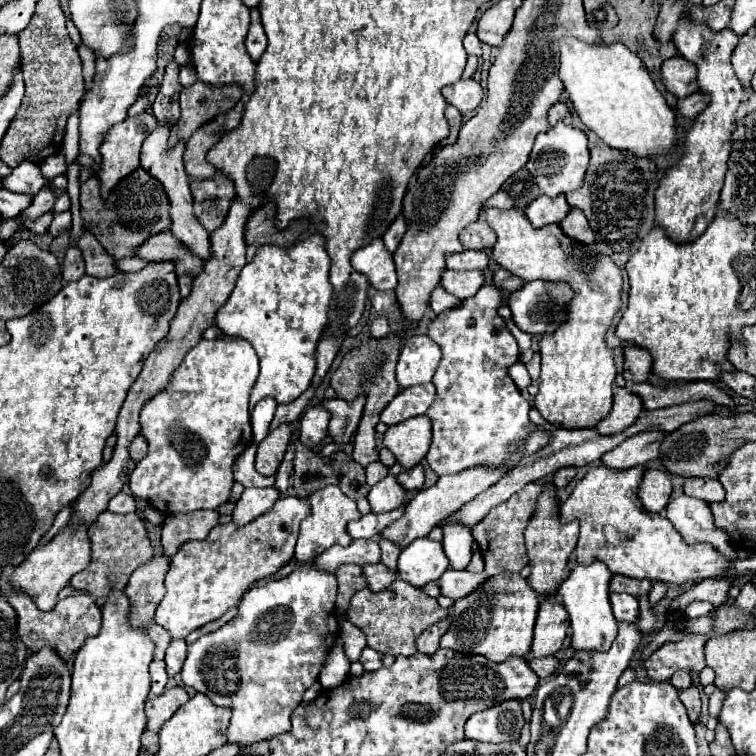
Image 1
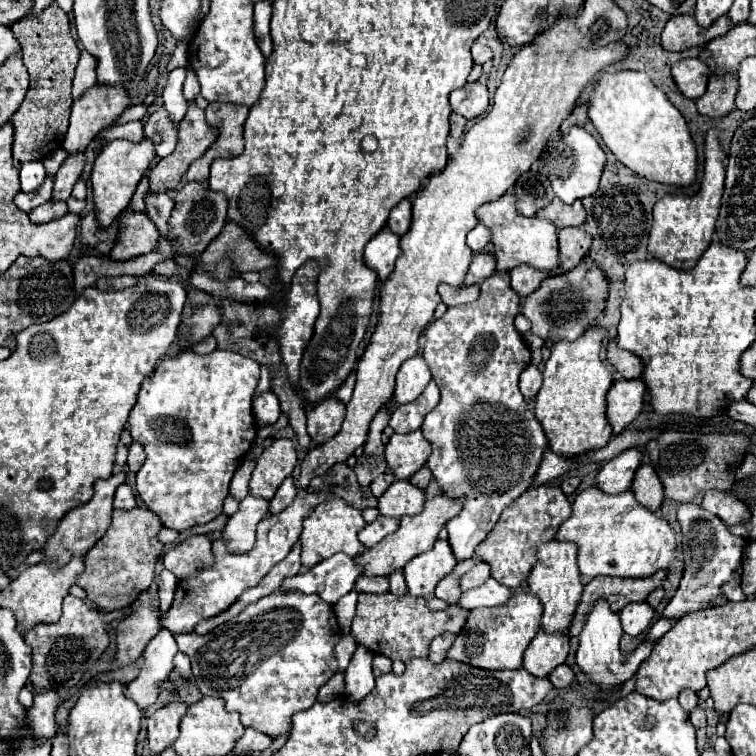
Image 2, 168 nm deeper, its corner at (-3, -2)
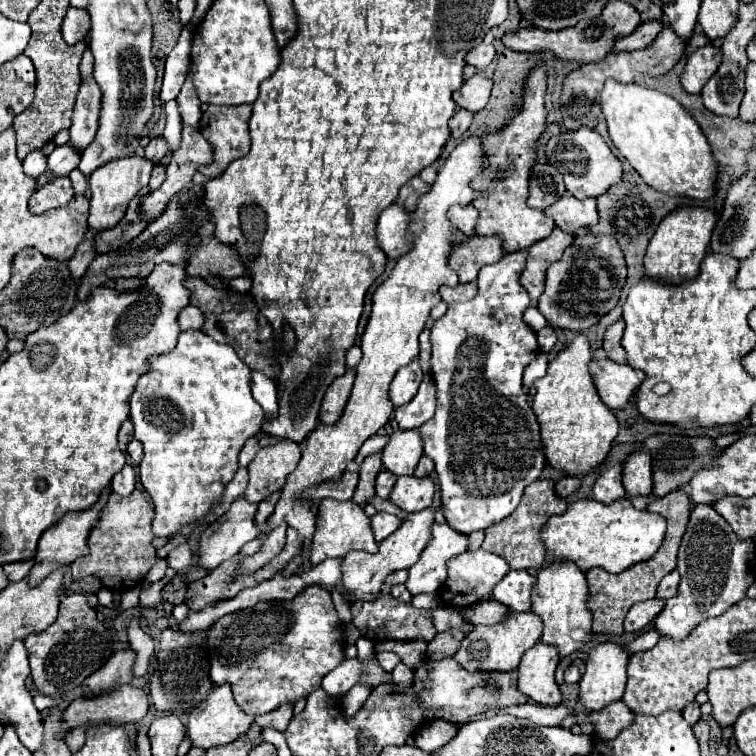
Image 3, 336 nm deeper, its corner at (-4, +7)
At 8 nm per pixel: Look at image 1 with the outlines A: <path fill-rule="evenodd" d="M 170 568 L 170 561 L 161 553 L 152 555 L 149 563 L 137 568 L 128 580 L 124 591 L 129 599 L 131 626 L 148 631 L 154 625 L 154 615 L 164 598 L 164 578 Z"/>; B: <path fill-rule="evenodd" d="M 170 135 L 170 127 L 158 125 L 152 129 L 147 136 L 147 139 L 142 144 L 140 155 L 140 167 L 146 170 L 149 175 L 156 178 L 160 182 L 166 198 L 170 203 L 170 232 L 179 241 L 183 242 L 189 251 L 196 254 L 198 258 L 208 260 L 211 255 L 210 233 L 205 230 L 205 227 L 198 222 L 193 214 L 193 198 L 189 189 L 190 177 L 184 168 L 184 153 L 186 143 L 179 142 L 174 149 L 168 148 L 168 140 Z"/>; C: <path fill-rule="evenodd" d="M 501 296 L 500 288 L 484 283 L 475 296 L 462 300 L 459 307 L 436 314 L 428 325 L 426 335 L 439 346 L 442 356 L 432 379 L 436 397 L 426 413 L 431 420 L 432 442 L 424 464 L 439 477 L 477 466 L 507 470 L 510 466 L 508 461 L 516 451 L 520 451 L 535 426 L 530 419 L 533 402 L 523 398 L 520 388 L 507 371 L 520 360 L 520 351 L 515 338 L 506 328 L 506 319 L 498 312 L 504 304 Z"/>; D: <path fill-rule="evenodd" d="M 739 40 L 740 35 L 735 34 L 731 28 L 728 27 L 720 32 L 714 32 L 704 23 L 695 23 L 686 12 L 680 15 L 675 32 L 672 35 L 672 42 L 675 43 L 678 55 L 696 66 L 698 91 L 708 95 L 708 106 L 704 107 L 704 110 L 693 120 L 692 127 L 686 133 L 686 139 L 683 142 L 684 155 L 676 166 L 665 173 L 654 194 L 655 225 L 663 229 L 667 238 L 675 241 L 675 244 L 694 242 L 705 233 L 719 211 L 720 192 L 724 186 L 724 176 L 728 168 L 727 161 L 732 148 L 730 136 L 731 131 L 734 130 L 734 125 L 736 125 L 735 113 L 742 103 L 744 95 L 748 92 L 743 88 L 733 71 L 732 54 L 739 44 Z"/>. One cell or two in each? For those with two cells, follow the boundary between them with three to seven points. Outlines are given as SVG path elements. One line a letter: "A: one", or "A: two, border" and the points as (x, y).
A: one
B: one
C: one
D: one

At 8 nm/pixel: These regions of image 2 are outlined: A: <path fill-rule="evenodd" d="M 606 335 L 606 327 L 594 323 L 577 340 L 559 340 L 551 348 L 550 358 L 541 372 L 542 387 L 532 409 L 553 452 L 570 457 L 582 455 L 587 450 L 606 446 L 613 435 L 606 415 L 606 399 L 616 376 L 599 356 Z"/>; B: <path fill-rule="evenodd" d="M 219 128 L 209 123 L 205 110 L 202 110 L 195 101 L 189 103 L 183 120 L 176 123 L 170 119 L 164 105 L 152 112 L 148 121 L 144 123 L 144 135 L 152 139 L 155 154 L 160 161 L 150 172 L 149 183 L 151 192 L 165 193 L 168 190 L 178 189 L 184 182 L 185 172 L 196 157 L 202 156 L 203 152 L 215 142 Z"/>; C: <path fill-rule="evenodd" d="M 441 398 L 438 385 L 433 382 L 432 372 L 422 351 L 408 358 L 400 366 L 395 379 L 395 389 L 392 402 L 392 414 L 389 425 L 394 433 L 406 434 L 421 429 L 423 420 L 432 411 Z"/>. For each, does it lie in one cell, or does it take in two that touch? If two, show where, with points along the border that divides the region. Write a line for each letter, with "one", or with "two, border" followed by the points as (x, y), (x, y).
A: one
B: two, border (179, 123), (175, 147), (160, 159)
C: two, border (432, 381), (416, 399), (406, 403), (394, 404)

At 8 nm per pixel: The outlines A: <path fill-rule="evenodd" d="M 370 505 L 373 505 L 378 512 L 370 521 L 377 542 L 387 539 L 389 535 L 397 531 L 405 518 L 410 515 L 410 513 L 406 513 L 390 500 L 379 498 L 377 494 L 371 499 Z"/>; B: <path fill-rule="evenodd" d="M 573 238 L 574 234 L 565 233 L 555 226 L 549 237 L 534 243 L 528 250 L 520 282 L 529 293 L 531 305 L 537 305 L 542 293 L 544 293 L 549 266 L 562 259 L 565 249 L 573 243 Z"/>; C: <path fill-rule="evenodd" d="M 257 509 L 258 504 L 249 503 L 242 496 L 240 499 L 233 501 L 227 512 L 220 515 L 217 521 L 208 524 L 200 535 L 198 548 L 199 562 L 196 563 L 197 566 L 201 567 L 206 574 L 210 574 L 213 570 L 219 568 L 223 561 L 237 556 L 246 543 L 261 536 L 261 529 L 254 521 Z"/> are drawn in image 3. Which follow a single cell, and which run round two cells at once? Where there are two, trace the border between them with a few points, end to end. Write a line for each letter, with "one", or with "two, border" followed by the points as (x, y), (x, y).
A: two, border (378, 512), (388, 511), (402, 521)
B: one
C: one

